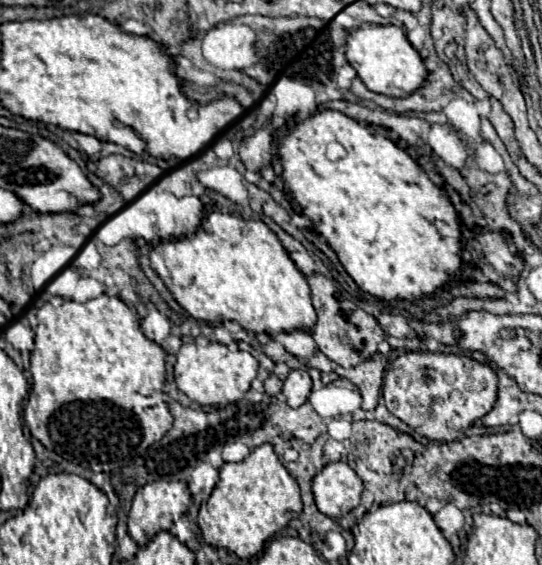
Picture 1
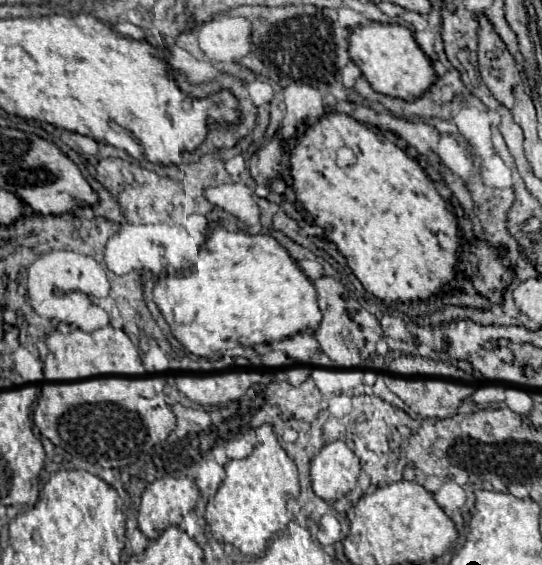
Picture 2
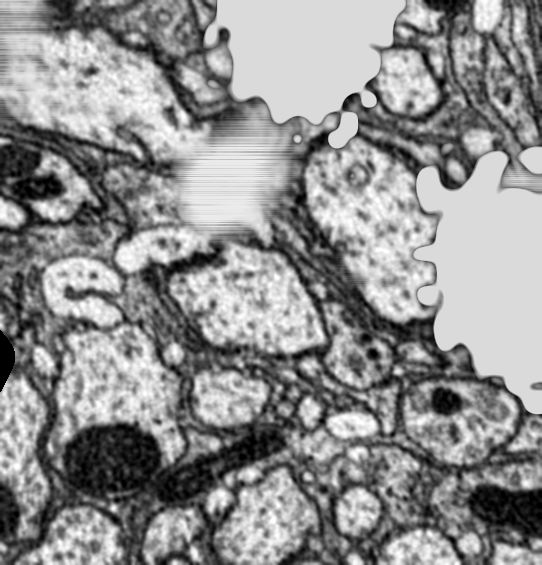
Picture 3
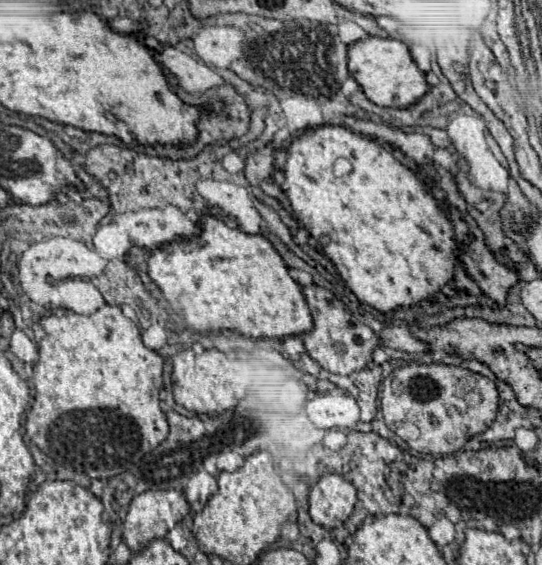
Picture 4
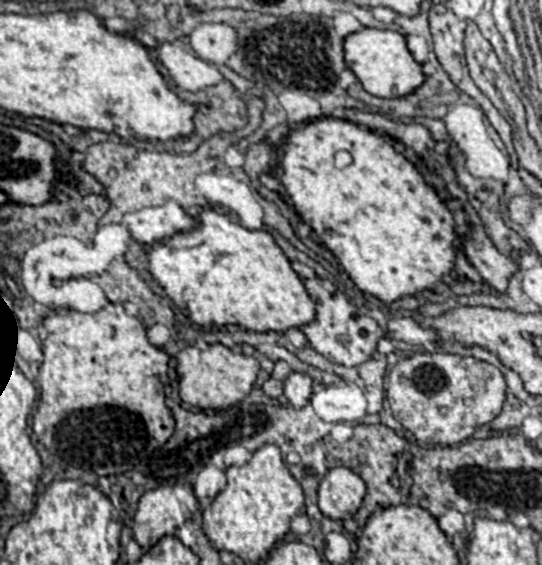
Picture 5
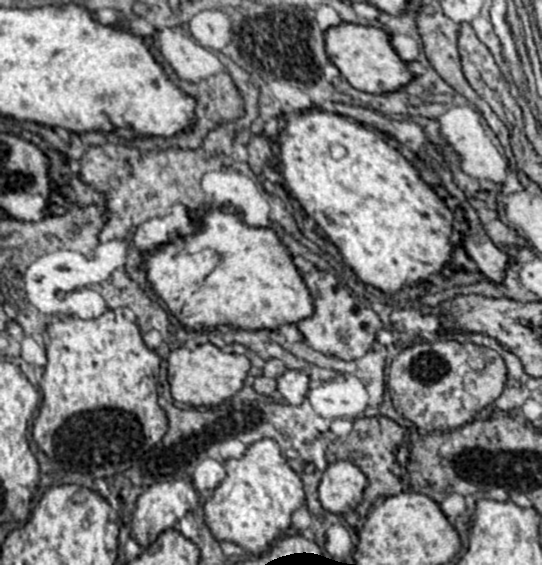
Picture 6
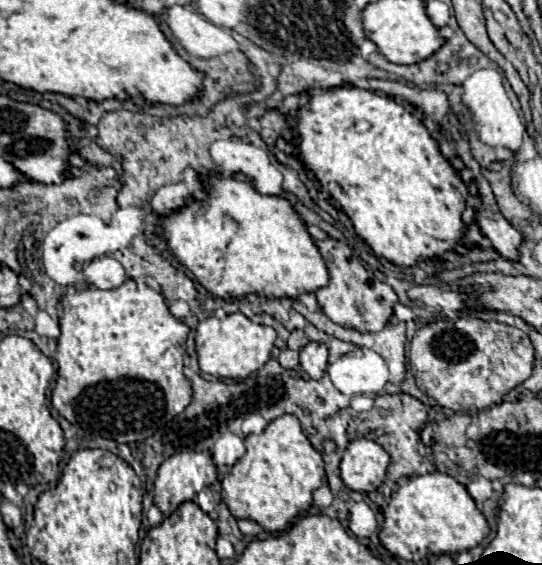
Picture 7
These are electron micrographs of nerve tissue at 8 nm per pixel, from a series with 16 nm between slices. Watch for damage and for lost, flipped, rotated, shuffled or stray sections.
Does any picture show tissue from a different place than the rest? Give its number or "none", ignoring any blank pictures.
none

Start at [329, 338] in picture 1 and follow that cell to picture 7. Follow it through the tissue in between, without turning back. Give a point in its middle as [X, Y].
[353, 297]

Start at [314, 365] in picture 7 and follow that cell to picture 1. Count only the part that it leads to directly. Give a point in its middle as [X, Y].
[297, 387]

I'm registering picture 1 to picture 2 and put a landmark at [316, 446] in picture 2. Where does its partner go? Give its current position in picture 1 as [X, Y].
[317, 465]

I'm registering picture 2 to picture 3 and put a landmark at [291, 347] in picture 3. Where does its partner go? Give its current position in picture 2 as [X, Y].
[280, 329]

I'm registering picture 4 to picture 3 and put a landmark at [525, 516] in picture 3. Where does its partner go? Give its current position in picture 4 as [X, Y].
[499, 504]

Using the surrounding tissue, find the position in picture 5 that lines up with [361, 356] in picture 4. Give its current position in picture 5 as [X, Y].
[366, 348]

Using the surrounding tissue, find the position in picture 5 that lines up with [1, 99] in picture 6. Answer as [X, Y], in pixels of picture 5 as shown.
[9, 99]

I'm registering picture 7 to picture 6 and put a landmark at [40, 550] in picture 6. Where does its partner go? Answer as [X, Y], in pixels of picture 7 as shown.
[71, 510]

